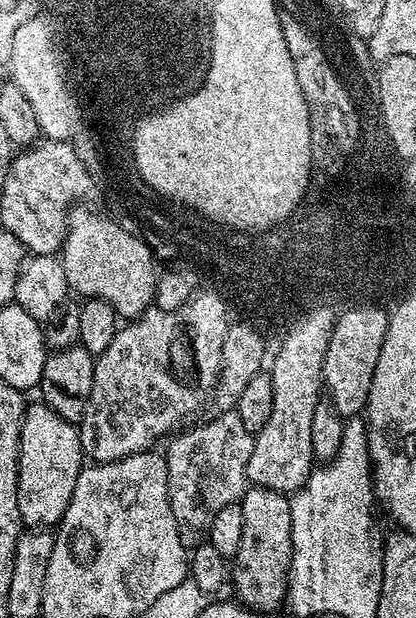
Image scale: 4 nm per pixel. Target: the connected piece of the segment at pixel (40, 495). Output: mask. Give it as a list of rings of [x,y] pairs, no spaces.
[[[42,400],[23,411],[23,427],[19,437],[19,475],[17,476],[17,508],[19,521],[27,528],[55,528],[73,500],[77,476],[85,465],[78,425],[53,412]]]

